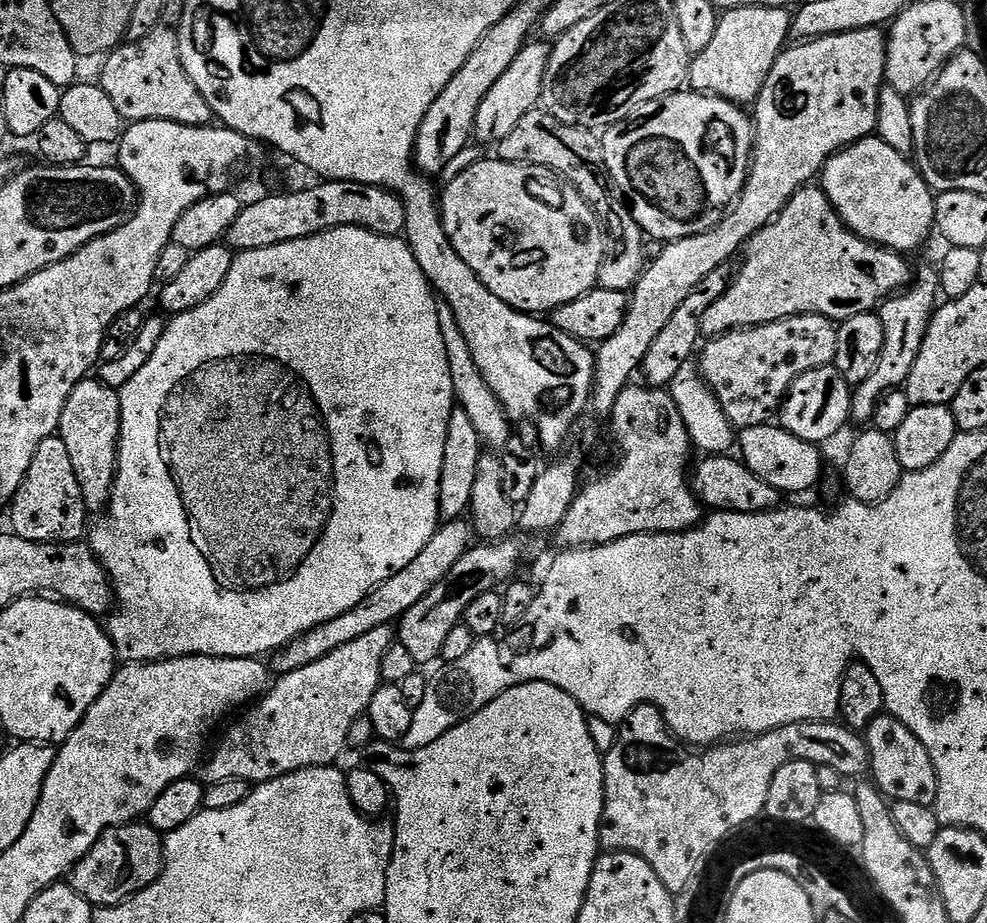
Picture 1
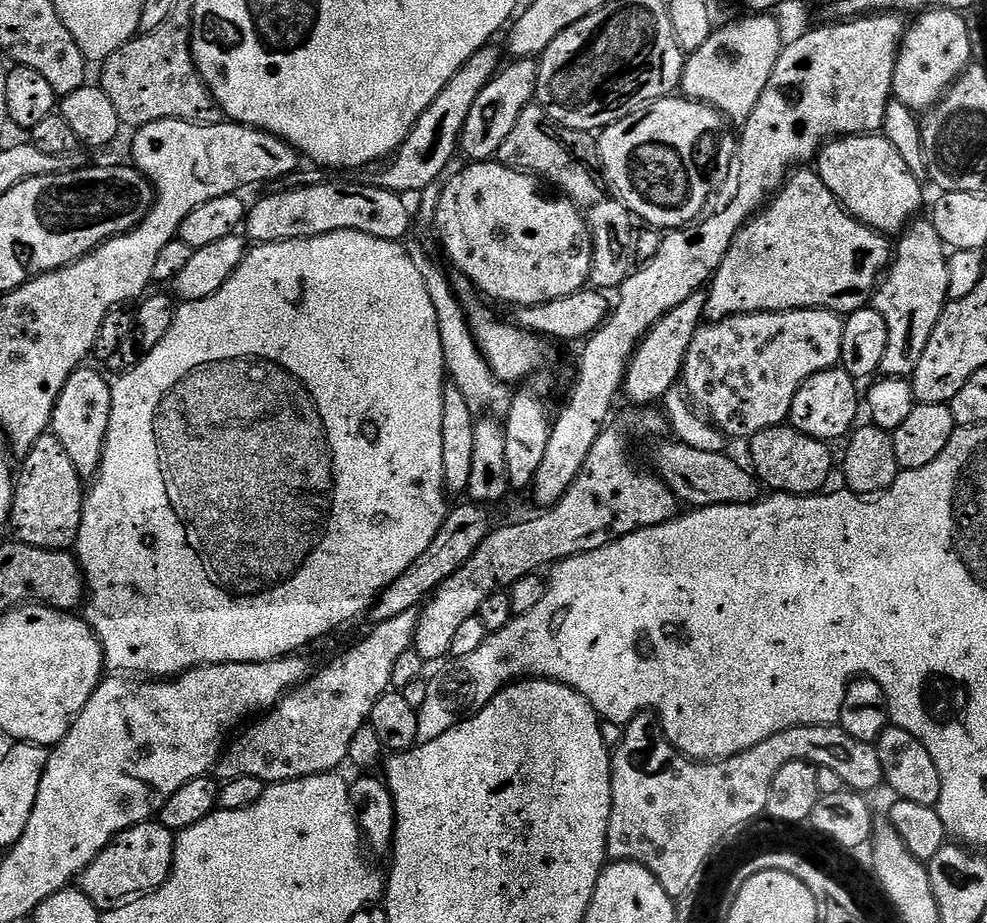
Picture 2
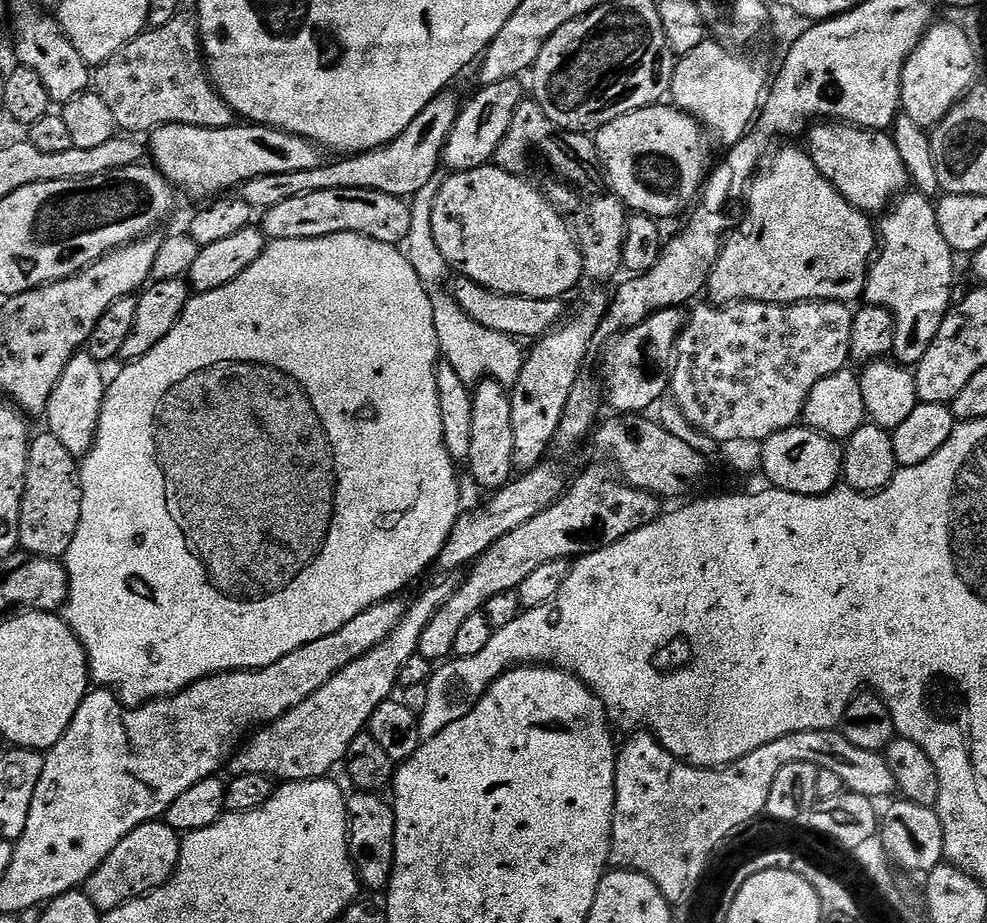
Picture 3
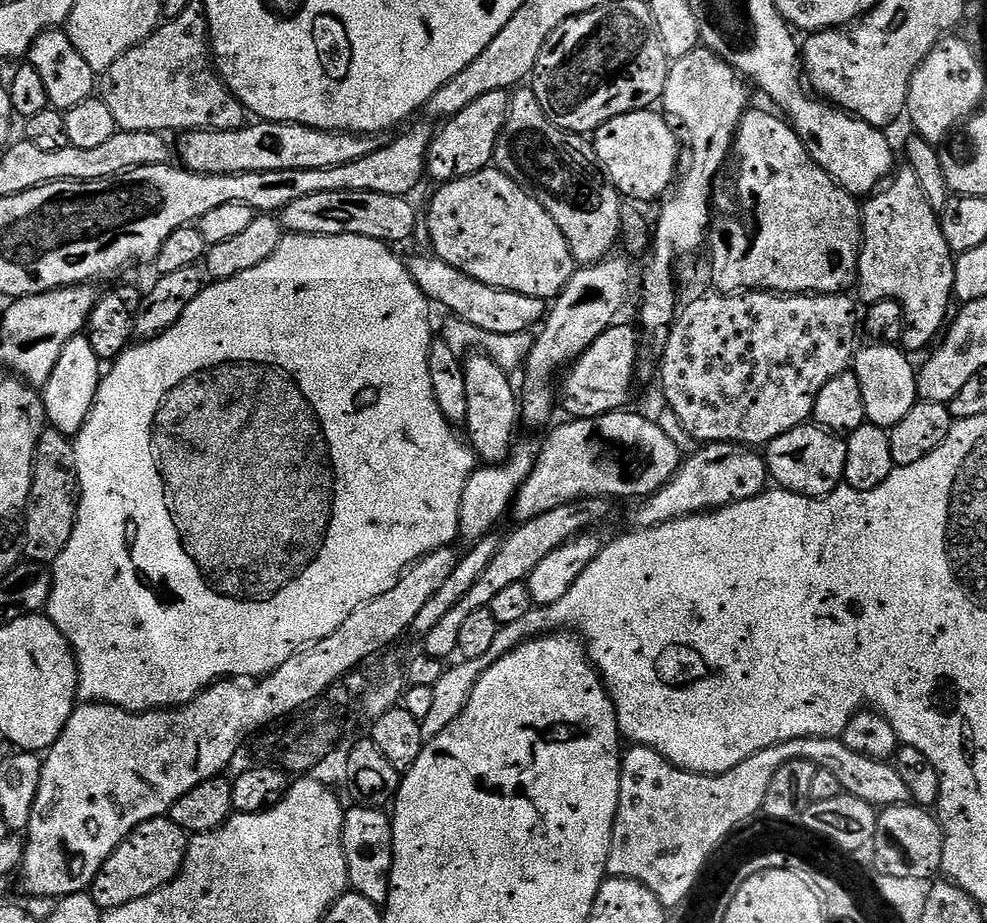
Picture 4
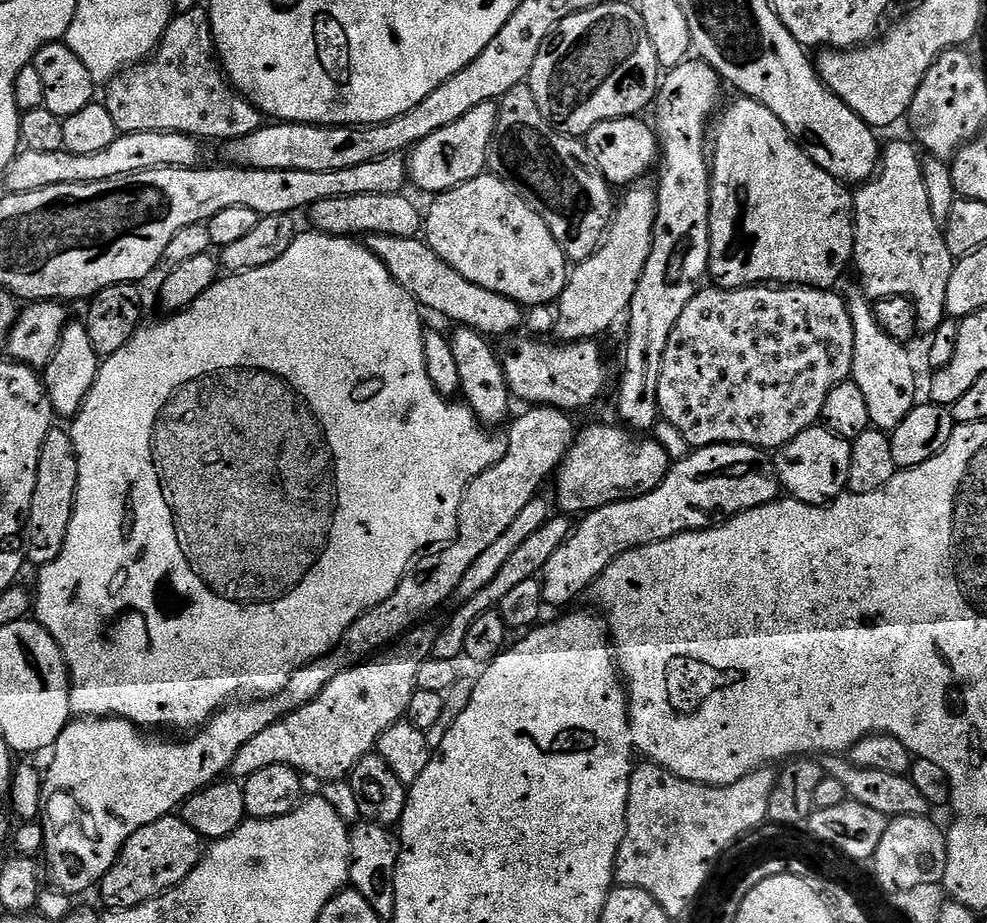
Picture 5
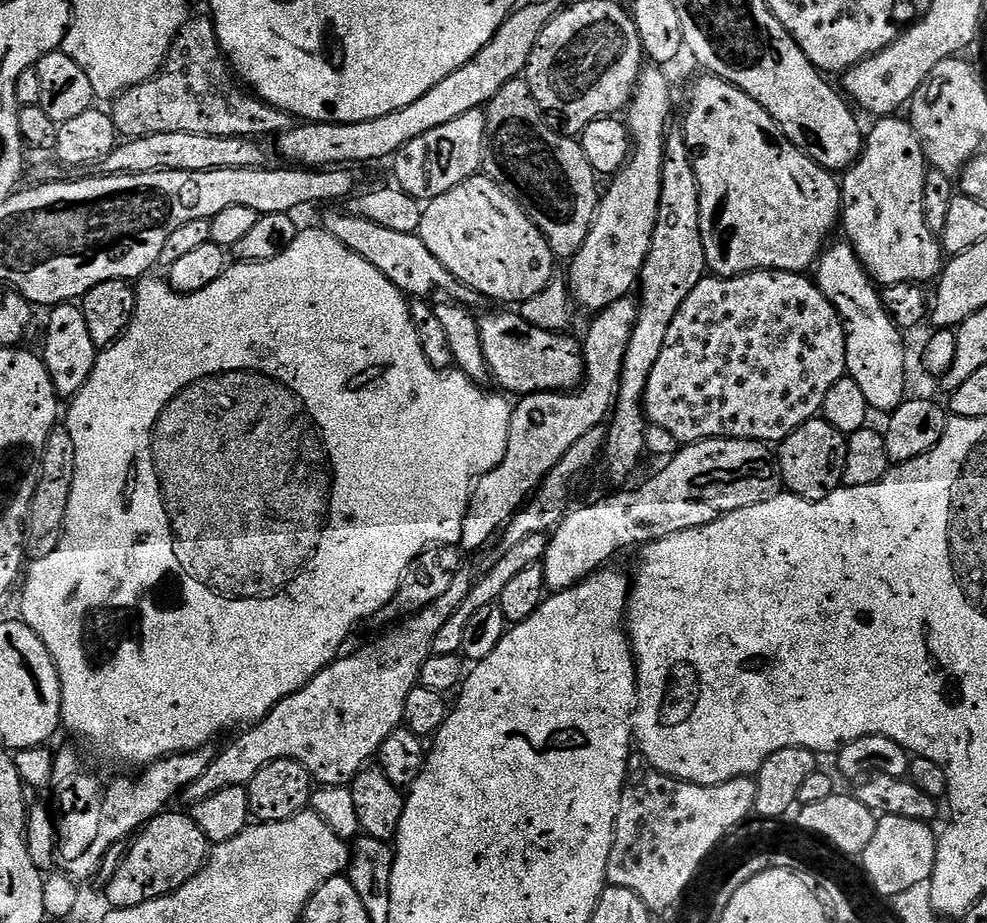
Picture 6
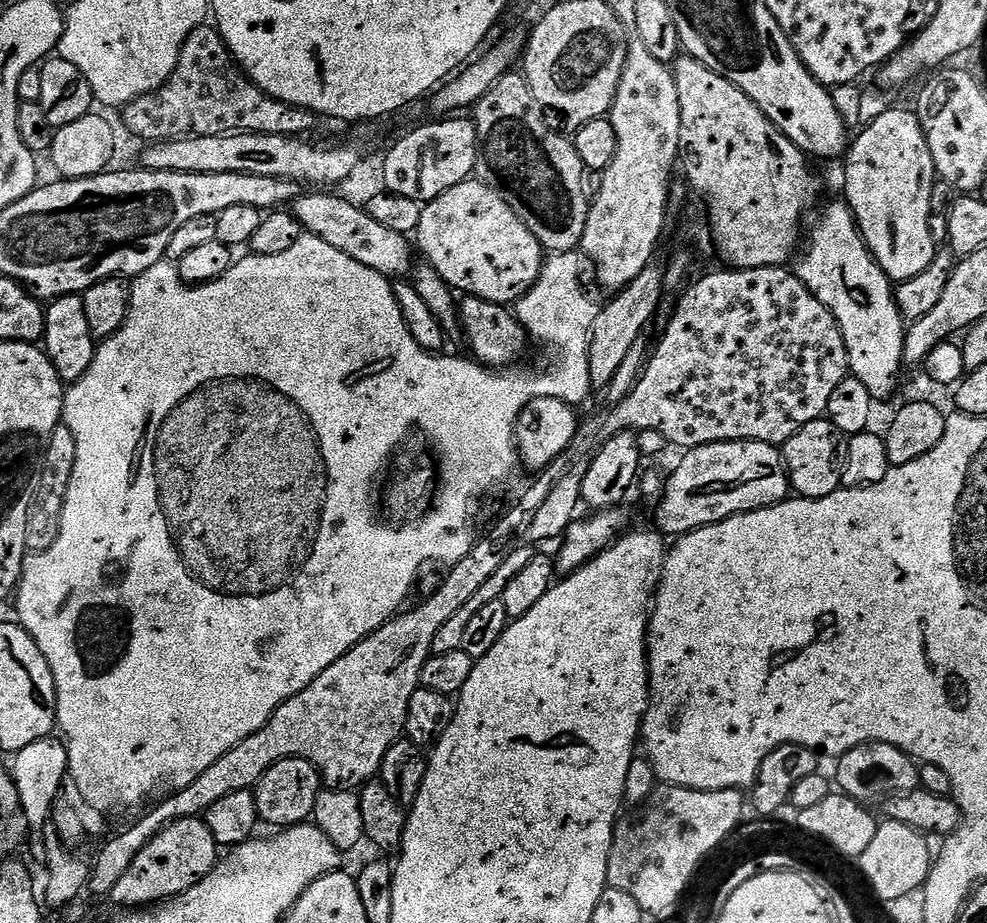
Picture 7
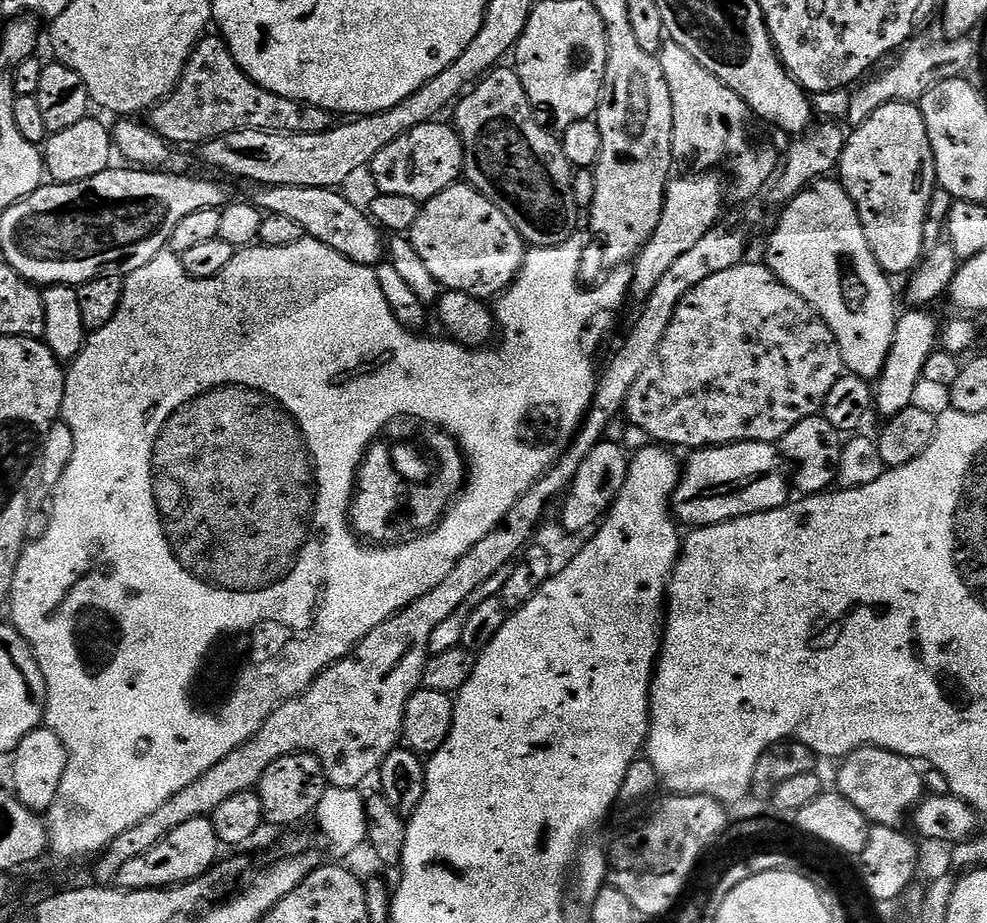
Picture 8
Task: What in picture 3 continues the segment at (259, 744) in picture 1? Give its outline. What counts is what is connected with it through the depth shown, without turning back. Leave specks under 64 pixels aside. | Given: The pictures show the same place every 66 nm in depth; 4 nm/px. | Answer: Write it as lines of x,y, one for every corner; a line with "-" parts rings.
448,574
443,579
441,584
426,589
413,604
407,605
402,622
394,626
394,630
390,630
388,637
378,642
374,650
350,662
350,666
330,678
322,690
314,690
306,702
298,702
298,706
294,706
294,710
282,718
263,725
257,731
260,733
231,757
231,775
262,774
271,776
276,782
327,777
331,773
328,771
347,757
350,742
354,742
354,738
367,729
368,719
374,710
395,693
392,691
397,691
400,668
420,651
422,630
430,626
430,618
434,618
434,614
438,614
438,610
458,590
461,582
459,575

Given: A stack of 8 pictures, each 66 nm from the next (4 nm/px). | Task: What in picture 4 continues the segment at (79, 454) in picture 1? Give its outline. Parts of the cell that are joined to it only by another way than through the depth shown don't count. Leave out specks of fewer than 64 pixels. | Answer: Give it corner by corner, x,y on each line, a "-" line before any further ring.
81,334
70,338
66,350
62,350
62,355
58,358
58,366
54,366
54,374
42,386
47,423
57,428
63,436
76,437
94,406
101,379
102,362
90,347
87,335

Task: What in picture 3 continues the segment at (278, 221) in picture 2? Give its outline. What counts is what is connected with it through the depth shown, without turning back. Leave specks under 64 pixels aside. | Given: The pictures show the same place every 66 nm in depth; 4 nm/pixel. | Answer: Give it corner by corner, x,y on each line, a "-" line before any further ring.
314,190
298,194
298,198
286,198
278,206
270,206
263,213
262,227
269,241
305,240
306,238
326,238
330,234
362,234
378,242
403,245
410,231
409,201
394,194
382,194
378,190

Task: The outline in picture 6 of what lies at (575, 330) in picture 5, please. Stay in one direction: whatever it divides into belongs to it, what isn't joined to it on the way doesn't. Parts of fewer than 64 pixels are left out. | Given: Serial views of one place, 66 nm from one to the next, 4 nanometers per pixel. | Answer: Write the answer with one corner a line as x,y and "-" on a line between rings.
648,66
640,74
632,101
626,109
626,127
630,137
630,155
615,176
607,181
608,189
603,189
600,205
596,207
596,217
586,234
586,242
571,257
566,287
571,299
588,314
601,312
606,306
618,302
618,298
629,295
637,287
640,272
650,250
654,226
658,218
658,206
662,194
662,166
666,155
666,137
669,135
668,119
672,116
672,88
664,77
665,69

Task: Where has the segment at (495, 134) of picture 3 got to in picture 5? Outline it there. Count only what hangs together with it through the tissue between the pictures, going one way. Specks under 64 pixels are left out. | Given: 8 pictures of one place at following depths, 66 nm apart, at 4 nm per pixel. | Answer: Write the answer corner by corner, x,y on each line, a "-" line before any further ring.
487,100
474,106
458,122
450,122
450,126
442,126
442,130
434,130
407,157
408,178
424,192
439,194
452,188
462,186
462,182
470,182
488,168
488,147
494,134
494,126
498,122
499,107

